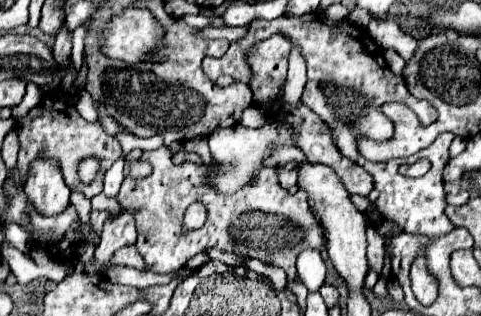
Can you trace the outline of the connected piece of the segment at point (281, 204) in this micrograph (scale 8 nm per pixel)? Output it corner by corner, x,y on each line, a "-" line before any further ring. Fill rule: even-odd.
164,146
158,150
152,150
152,152
144,152
140,160
150,162
154,166
152,176
144,178
144,180
124,178
122,190
118,194
118,202
122,202
122,206
126,206
126,210
130,210
130,208
138,210
136,212
136,230
138,230
136,248
138,248
140,256
144,258
146,272
172,274
172,272
178,272
180,268
184,268
186,262
192,256
196,256
198,252
218,248
224,252
238,252
246,258
256,258
256,260
262,260
272,266
280,266
288,274
288,280
294,280
296,256
306,248
322,250
326,244
322,238
322,228
318,226
318,220
314,218
314,214
310,214
306,194
302,194
302,190
298,194
290,194
288,190
284,190
278,184
278,176
276,176
274,168
258,170
254,174
252,182
246,184
244,188
236,190
234,194
218,194
218,190
212,184
212,178
208,178
208,176
212,176
210,168
196,166
192,162
176,166
176,164
172,164
172,152
-
192,202
204,202
208,206
208,220
200,230
186,234
182,230
182,218
184,218
188,204
192,204

